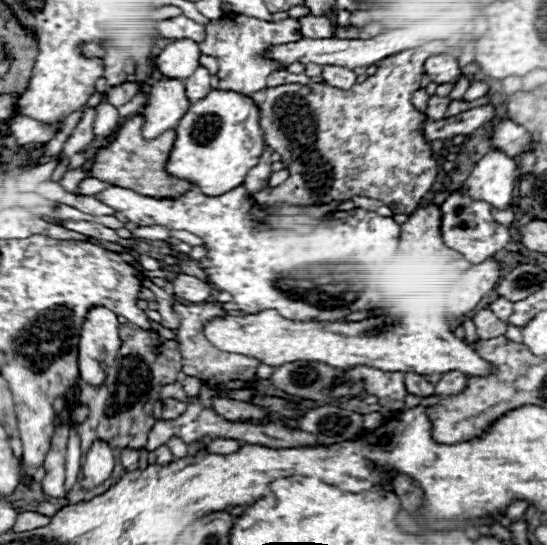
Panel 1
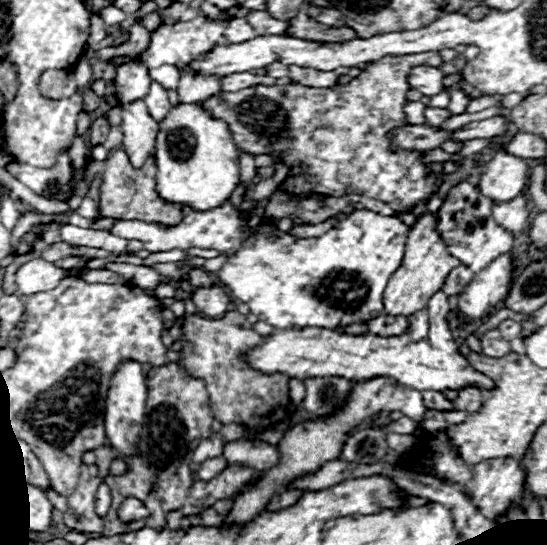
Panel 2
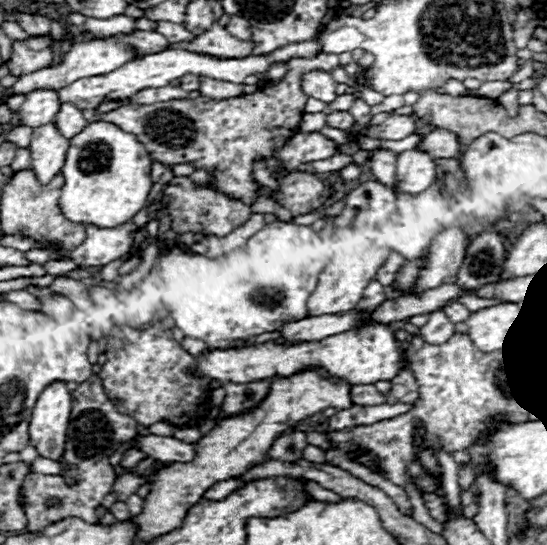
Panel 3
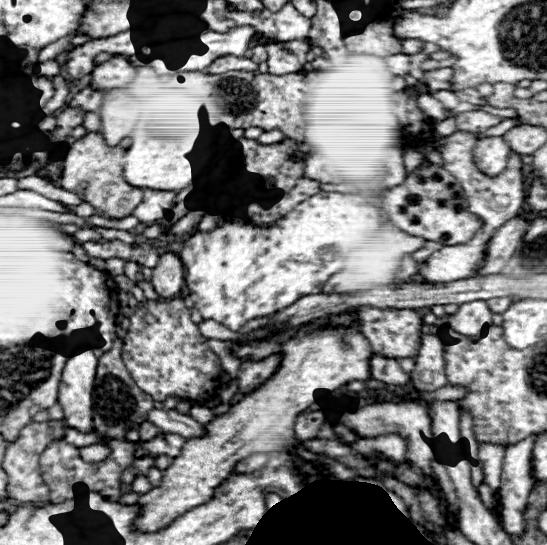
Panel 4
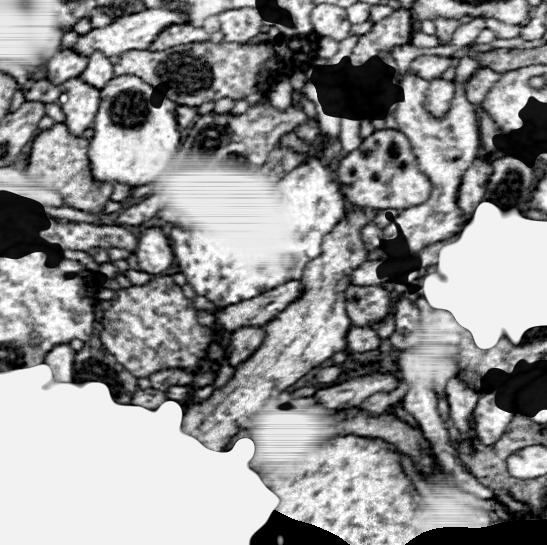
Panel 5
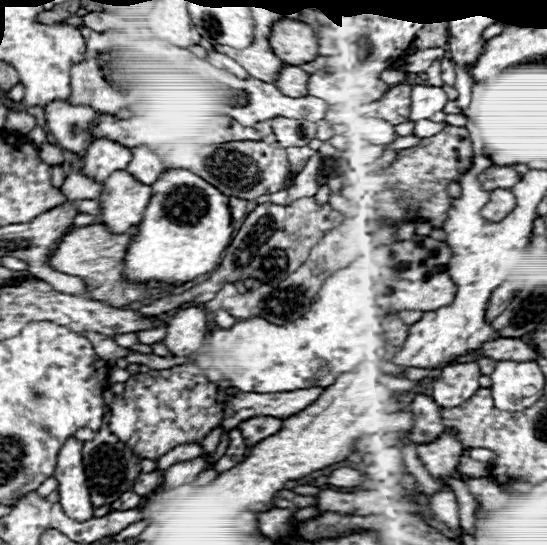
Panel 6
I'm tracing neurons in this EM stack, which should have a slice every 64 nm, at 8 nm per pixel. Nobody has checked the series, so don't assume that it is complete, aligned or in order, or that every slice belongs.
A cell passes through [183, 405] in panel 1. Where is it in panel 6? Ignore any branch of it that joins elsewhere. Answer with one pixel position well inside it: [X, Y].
[129, 500]

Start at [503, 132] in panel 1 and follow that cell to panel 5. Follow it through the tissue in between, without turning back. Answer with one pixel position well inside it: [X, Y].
[483, 82]

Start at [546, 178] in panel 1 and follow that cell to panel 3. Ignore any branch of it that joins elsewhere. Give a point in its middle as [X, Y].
[469, 118]

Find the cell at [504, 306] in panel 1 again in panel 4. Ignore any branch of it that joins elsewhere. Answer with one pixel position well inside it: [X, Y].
[499, 305]

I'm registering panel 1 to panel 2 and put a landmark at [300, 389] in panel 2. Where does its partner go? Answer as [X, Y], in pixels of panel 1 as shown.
[269, 365]

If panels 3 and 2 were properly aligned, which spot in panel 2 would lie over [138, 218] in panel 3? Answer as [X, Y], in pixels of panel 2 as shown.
[230, 207]

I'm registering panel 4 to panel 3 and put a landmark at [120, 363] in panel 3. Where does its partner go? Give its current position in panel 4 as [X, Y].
[142, 336]

